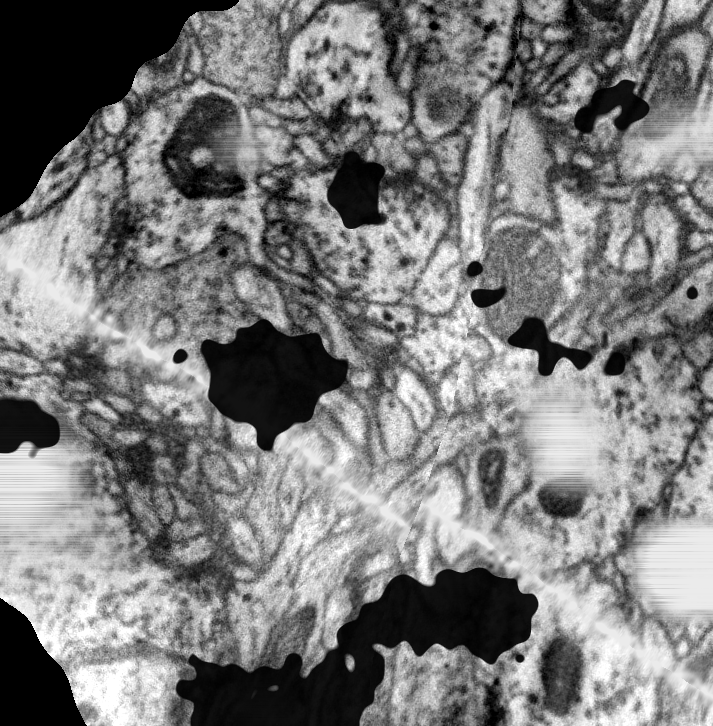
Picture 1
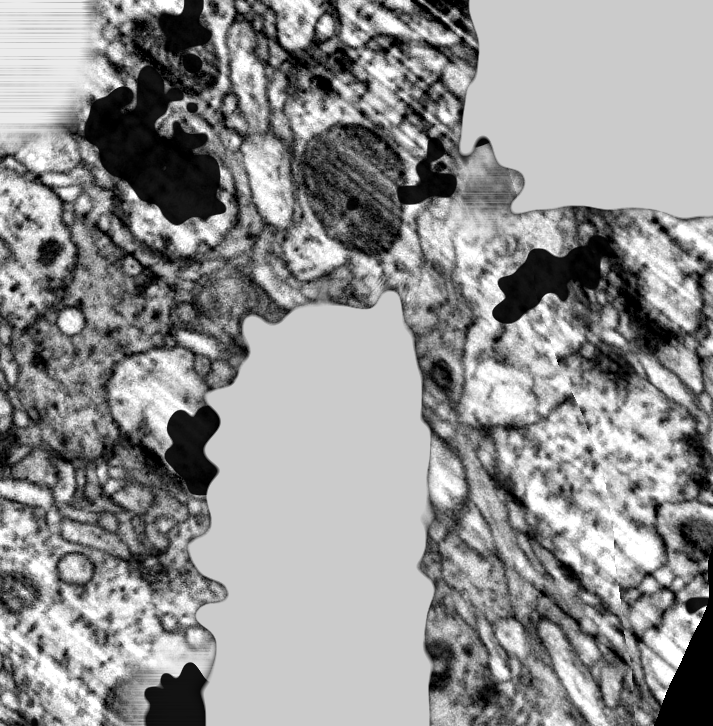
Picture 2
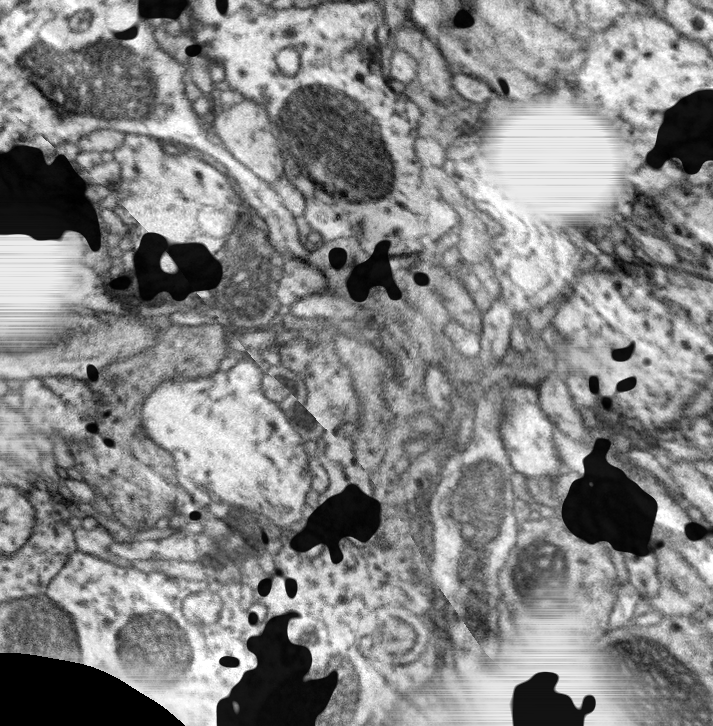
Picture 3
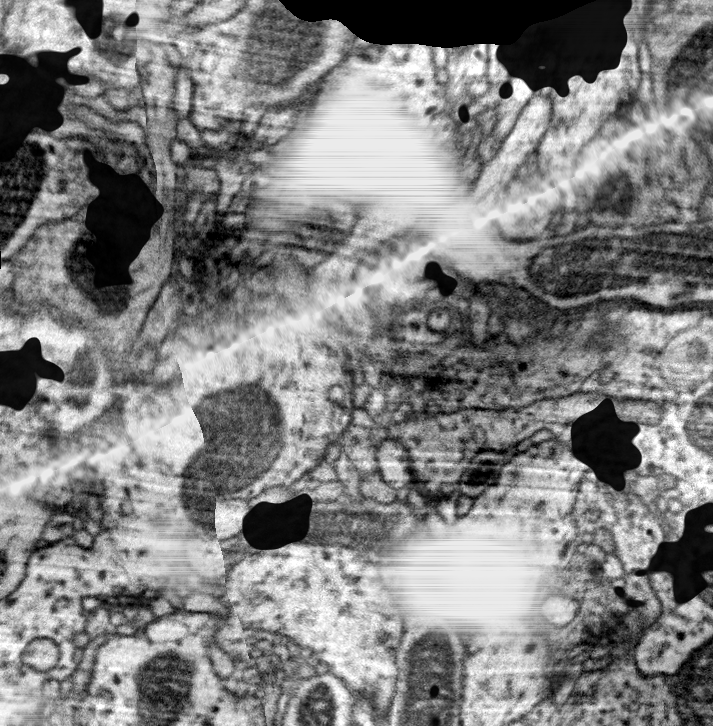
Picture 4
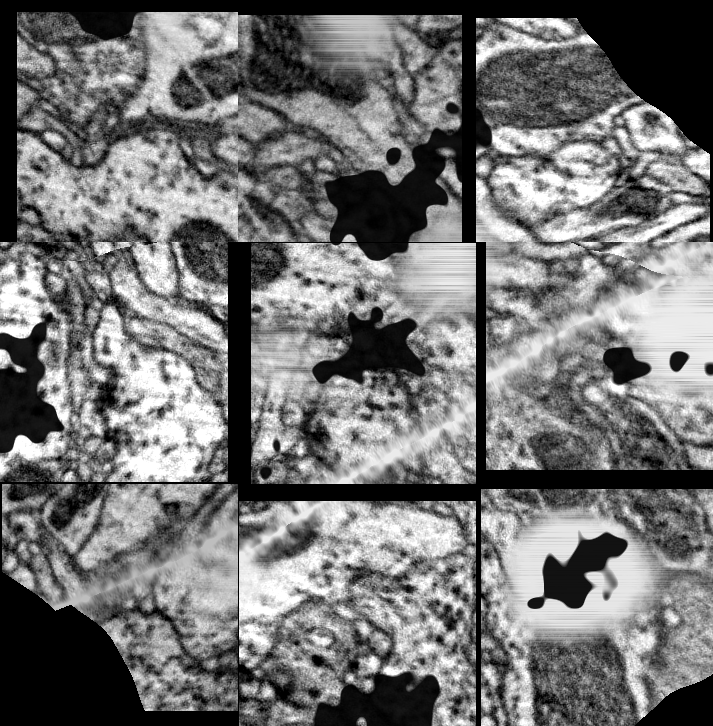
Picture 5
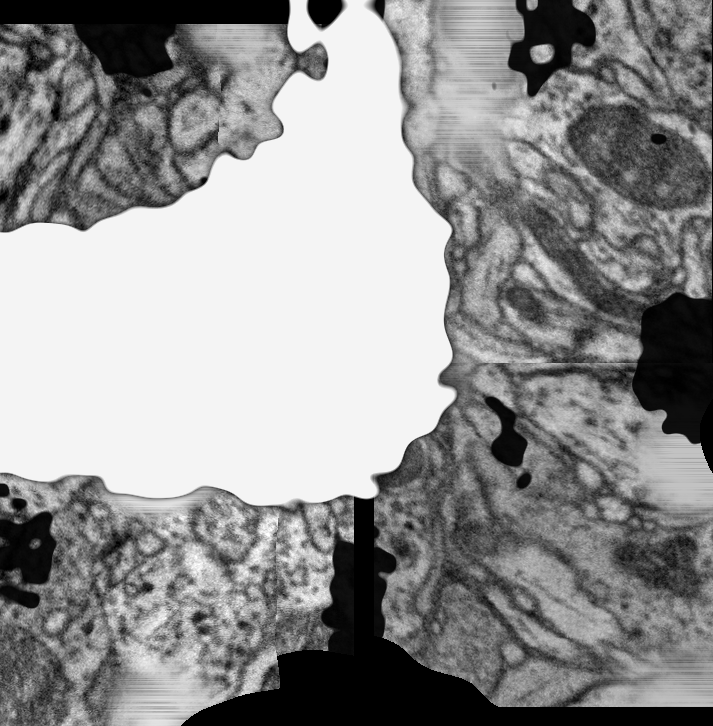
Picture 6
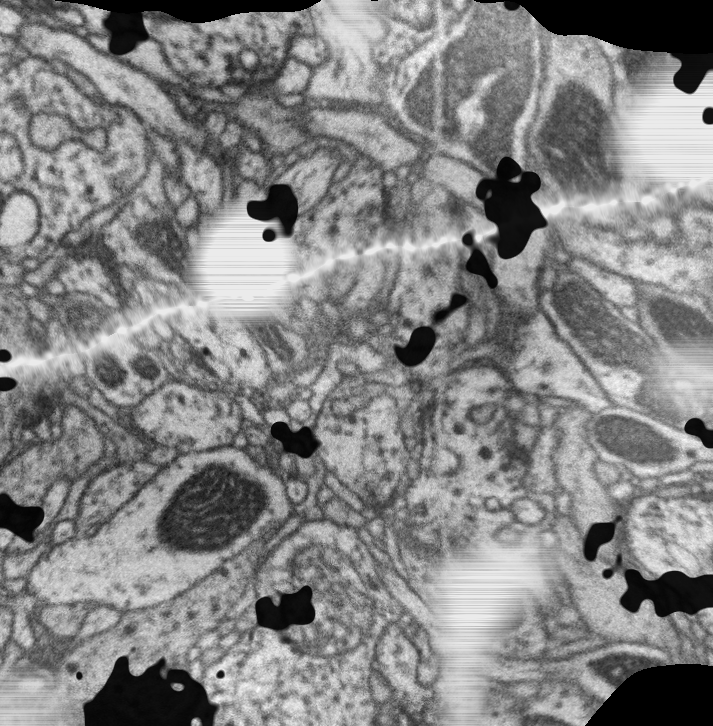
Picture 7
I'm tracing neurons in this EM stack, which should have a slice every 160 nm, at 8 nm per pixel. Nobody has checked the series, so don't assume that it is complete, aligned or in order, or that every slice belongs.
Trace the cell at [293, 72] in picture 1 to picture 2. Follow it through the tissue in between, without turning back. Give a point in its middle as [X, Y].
[88, 96]

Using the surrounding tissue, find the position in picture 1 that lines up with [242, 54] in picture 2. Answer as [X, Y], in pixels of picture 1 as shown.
[495, 134]

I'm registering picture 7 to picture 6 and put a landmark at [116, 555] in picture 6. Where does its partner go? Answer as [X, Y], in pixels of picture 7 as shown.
[222, 632]

